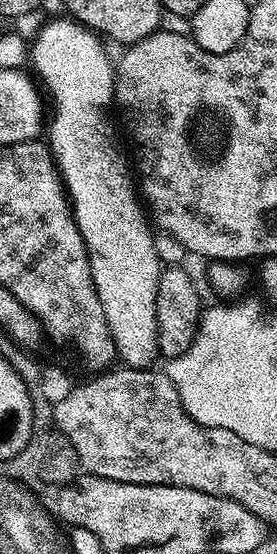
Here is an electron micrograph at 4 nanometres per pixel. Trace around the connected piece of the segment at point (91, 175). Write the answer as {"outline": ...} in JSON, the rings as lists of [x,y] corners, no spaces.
{"outline":[[[64,18],[51,20],[31,39],[31,67],[33,63],[37,70],[36,78],[48,102],[53,102],[53,120],[50,118],[47,123],[47,146],[53,153],[53,160],[57,162],[58,171],[61,172],[61,182],[65,185],[77,228],[89,254],[93,284],[99,293],[103,313],[107,317],[117,359],[126,367],[149,369],[156,364],[153,362],[158,362],[159,359],[155,301],[163,265],[159,257],[155,257],[154,232],[149,231],[151,223],[143,210],[130,164],[129,167],[125,164],[125,159],[113,140],[113,131],[109,128],[109,106],[112,108],[115,103],[115,67],[111,59],[109,63],[109,55],[104,47],[106,44],[76,19]]]}

